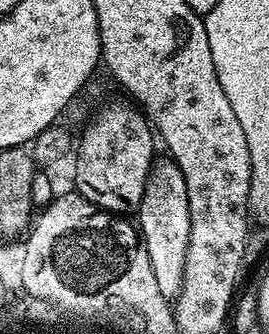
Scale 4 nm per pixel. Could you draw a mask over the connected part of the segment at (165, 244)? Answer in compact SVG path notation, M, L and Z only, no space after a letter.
M169 159L160 161L151 168L146 180L144 199L140 199L140 207L136 211L136 218L138 217L136 225L140 230L142 243L148 251L148 259L152 263L152 275L156 275L160 291L166 297L174 299L182 290L190 239L188 187L178 165Z

